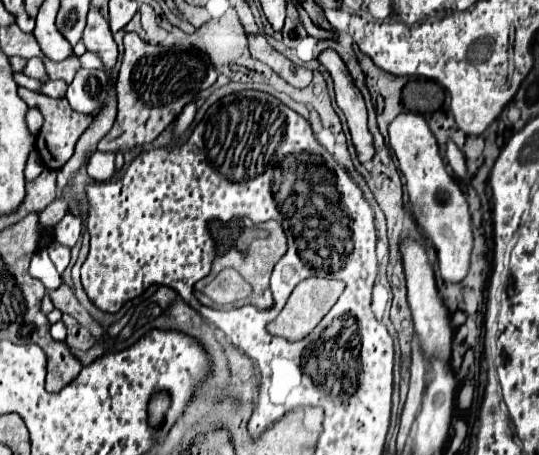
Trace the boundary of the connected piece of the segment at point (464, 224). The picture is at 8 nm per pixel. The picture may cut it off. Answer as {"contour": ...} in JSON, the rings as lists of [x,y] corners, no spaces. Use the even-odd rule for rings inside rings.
{"contour":[[[401,113],[389,125],[389,145],[399,161],[399,169],[405,175],[405,185],[409,193],[411,213],[421,227],[421,231],[431,239],[437,251],[437,269],[443,281],[459,283],[469,269],[469,257],[473,247],[471,213],[463,191],[457,187],[453,177],[445,171],[445,163],[439,155],[437,141],[427,127],[423,115]]]}

